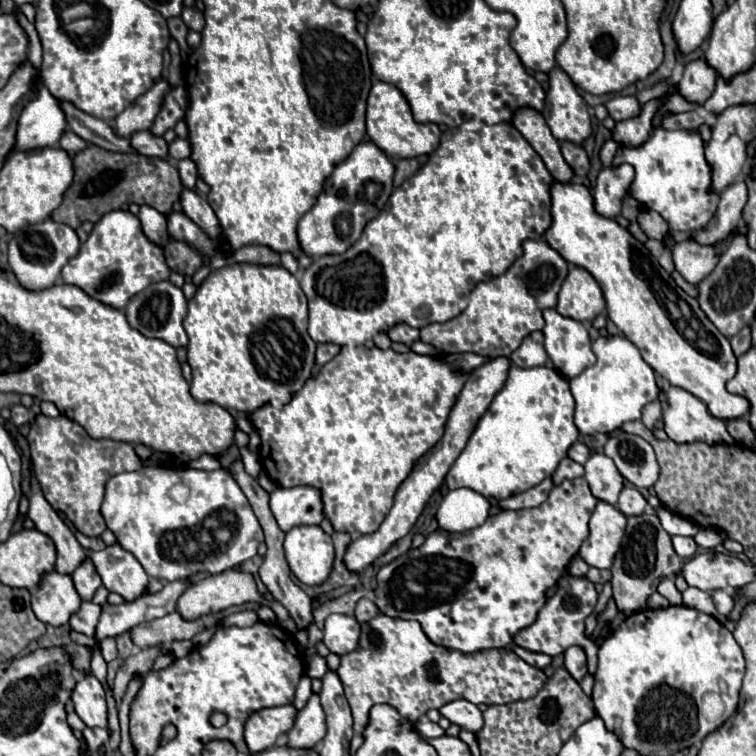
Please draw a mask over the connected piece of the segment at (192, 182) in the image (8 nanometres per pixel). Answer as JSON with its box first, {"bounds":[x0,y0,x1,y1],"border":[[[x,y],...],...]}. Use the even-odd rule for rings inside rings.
{"bounds":[177,158,199,190],"border":[[[185,158],[185,160],[179,160],[177,162],[177,168],[179,168],[179,176],[181,176],[181,182],[185,188],[189,190],[197,190],[197,180],[199,180],[199,174],[197,174],[197,166],[191,158]]]}

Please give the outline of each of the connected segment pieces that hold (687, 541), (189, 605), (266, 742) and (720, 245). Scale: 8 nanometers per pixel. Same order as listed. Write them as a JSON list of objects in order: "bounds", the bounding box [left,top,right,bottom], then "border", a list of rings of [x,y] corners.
[{"bounds":[673,536,697,558],"border":[[[673,536],[673,548],[681,558],[691,558],[697,552],[697,544],[687,536]]]},{"bounds":[177,568,261,620],"border":[[[231,568],[231,570],[225,570],[221,574],[213,574],[213,576],[205,576],[203,580],[197,580],[193,584],[187,586],[187,590],[181,594],[179,598],[179,604],[177,604],[177,610],[181,612],[181,616],[185,620],[195,620],[195,618],[201,618],[201,616],[207,616],[207,614],[215,614],[215,612],[223,612],[231,606],[241,606],[241,604],[247,604],[247,602],[259,602],[261,600],[261,594],[257,590],[257,584],[255,584],[255,578],[249,574],[249,572],[243,572],[243,570],[237,570],[237,568]]]},{"bounds":[245,704,297,752],"border":[[[293,704],[261,708],[253,712],[245,722],[245,742],[249,752],[261,752],[271,748],[277,738],[293,726],[293,716],[297,714]]]},{"bounds":[673,222,747,284],"border":[[[743,222],[741,226],[737,226],[731,232],[731,236],[727,240],[711,244],[711,246],[697,244],[697,242],[679,242],[673,248],[675,268],[681,272],[681,276],[689,284],[699,284],[713,270],[713,264],[717,264],[719,256],[723,254],[723,250],[727,248],[727,244],[731,242],[731,238],[735,234],[747,234],[747,224]]]}]

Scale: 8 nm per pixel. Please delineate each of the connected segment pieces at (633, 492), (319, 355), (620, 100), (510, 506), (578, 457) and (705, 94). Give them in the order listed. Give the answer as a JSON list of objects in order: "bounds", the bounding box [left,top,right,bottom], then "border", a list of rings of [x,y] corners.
[{"bounds":[617,488,647,516],"border":[[[623,488],[617,500],[617,508],[625,514],[625,516],[637,516],[643,514],[647,506],[647,500],[641,496],[641,492],[637,488]]]},{"bounds":[315,344,339,366],"border":[[[319,344],[319,346],[317,346],[317,352],[315,352],[315,364],[317,364],[317,366],[323,366],[323,364],[329,362],[337,352],[339,352],[339,346],[337,346],[337,344]]]},{"bounds":[605,96,641,122],"border":[[[615,96],[615,98],[605,102],[605,108],[607,108],[609,116],[615,122],[621,122],[621,120],[627,120],[631,116],[637,116],[639,110],[641,110],[641,106],[639,106],[635,96]]]},{"bounds":[499,478,553,510],"border":[[[545,478],[541,484],[517,494],[517,496],[511,496],[509,500],[501,500],[499,506],[503,510],[521,510],[521,508],[533,508],[533,506],[539,506],[541,502],[545,502],[545,496],[549,494],[549,490],[553,488],[553,480],[551,478]]]},{"bounds":[569,442,591,464],"border":[[[575,442],[571,448],[569,448],[569,458],[571,460],[575,460],[575,462],[579,462],[579,464],[585,464],[585,460],[589,458],[589,454],[591,454],[591,450],[585,446],[585,444],[581,444],[581,442]]]},{"bounds":[677,58,717,104],"border":[[[697,58],[685,66],[683,80],[677,84],[677,88],[687,100],[697,100],[697,104],[703,104],[711,96],[715,80],[717,70],[711,68],[705,58]]]}]

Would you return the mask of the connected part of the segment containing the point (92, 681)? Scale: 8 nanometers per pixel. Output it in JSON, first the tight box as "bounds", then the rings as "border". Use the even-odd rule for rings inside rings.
{"bounds":[71,674,107,728],"border":[[[87,674],[71,692],[71,702],[77,716],[87,726],[107,728],[107,702],[105,702],[105,688],[95,678],[95,674]]]}

